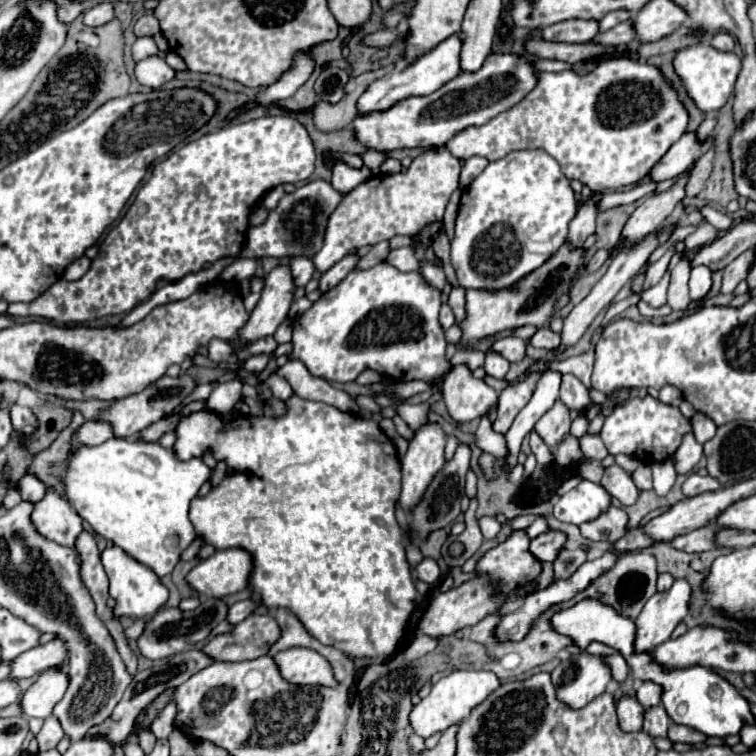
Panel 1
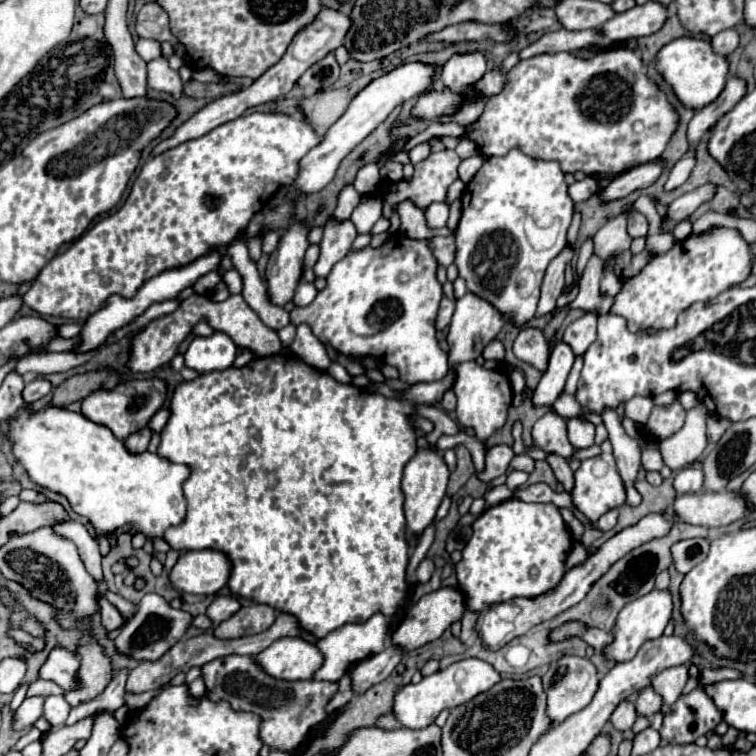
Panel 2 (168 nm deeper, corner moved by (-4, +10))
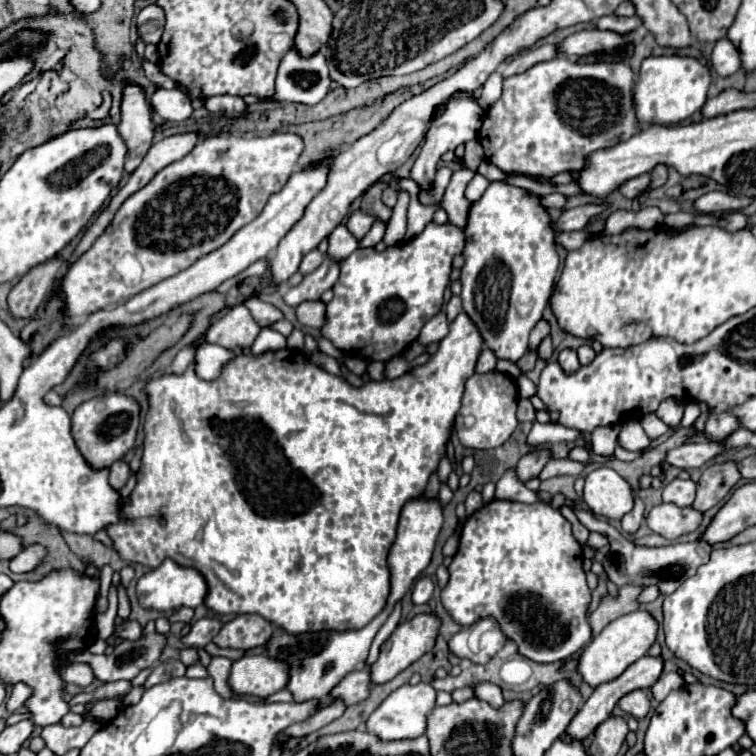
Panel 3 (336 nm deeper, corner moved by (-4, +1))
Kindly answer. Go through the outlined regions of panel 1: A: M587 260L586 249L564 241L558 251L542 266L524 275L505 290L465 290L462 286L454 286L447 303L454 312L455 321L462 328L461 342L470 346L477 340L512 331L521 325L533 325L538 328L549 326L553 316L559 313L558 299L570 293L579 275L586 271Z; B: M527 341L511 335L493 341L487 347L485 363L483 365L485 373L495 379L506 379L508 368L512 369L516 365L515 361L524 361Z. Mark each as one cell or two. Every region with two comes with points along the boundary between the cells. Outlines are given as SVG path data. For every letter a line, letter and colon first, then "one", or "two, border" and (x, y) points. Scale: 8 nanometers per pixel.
A: two, border (465, 290), (466, 315), (459, 324)
B: two, border (487, 353), (497, 352), (513, 365)

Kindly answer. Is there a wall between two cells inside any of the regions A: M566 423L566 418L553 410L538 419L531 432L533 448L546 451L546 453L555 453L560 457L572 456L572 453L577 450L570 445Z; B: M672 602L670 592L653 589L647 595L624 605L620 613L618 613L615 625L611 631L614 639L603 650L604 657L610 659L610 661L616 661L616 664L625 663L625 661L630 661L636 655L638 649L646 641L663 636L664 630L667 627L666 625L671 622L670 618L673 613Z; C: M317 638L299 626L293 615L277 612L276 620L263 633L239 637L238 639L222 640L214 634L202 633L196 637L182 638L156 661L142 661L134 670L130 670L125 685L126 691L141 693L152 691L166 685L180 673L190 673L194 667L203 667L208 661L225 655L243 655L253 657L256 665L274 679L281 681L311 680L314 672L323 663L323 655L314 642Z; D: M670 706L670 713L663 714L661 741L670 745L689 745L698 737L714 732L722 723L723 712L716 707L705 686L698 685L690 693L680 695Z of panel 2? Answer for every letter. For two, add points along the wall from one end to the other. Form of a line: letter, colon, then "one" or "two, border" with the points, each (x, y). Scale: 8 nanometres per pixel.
A: one
B: one
C: two, border (313, 643), (299, 636), (280, 636), (253, 658)
D: one

